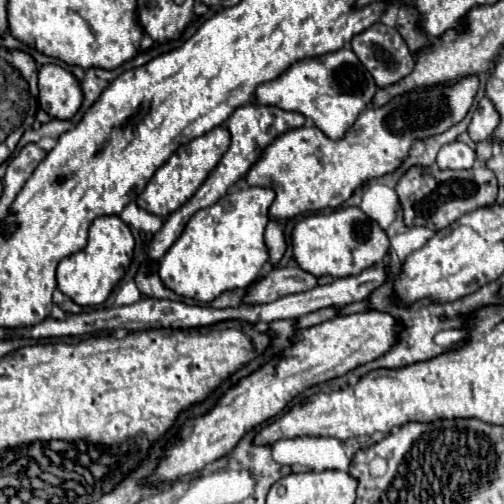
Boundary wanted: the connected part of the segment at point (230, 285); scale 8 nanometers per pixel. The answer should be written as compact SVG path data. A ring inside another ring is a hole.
M242 186L234 194L228 192L216 204L196 212L190 218L190 222L186 224L180 238L168 248L168 252L160 260L158 274L160 274L162 282L166 284L166 288L170 288L172 292L176 292L180 296L186 296L186 298L194 298L194 300L200 300L200 302L210 302L226 290L246 288L248 284L252 284L260 276L262 266L268 262L268 246L264 242L264 228L270 220L268 218L268 208L270 208L274 196L276 194L272 192L272 188Z

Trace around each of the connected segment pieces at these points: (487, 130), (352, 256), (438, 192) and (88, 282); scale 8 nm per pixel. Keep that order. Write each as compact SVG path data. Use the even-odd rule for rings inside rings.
M484 96L478 104L478 110L472 116L472 122L468 126L468 134L474 142L480 142L480 140L490 138L498 126L500 126L500 114L496 112L492 100L488 100Z
M336 208L326 214L310 214L302 218L292 232L292 246L294 258L298 260L300 268L314 274L314 276L354 276L362 270L378 264L390 250L388 234L360 208Z
M410 168L396 186L402 202L406 226L424 226L430 230L440 230L458 220L460 216L496 202L498 184L492 170L468 168L468 170L442 170L442 174L428 174L428 168Z
M98 216L90 226L88 246L84 254L72 254L60 260L56 270L58 290L74 300L78 306L100 306L106 302L114 286L130 268L134 252L134 236L118 216Z

